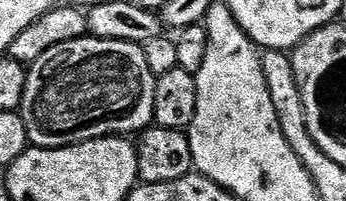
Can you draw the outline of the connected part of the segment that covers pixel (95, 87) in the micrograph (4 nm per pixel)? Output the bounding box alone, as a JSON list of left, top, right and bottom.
[21,34,157,134]

